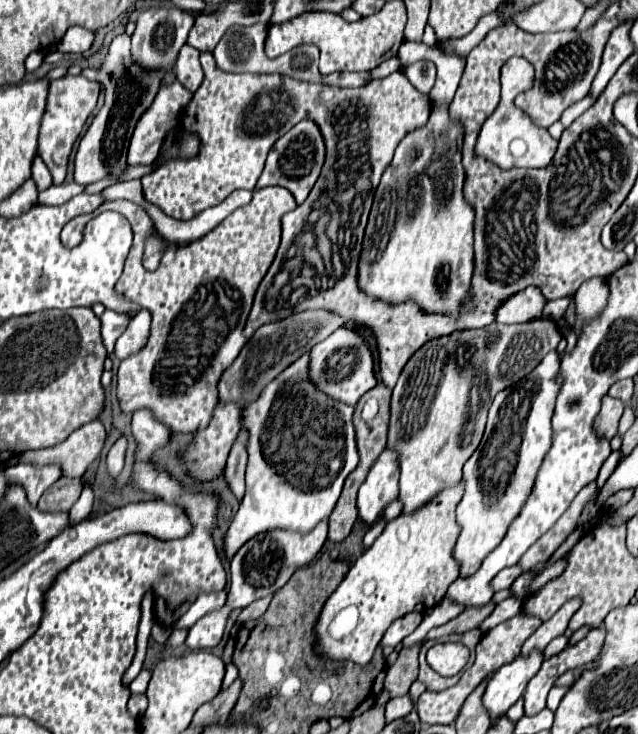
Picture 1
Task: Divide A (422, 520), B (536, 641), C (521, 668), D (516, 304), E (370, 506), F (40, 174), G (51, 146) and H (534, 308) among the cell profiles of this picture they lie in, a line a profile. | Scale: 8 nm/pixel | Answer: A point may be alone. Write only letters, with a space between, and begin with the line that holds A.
A
B
C
D H
E
F
G

